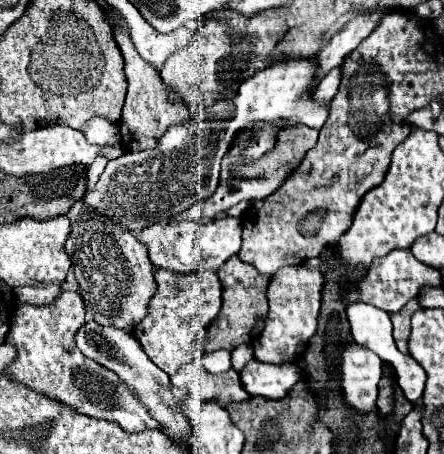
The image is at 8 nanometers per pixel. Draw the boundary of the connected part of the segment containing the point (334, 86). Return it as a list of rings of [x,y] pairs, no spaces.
[[[334,68],[320,80],[316,88],[316,100],[320,100],[320,104],[330,104],[338,92],[338,86],[340,86],[340,68]]]

